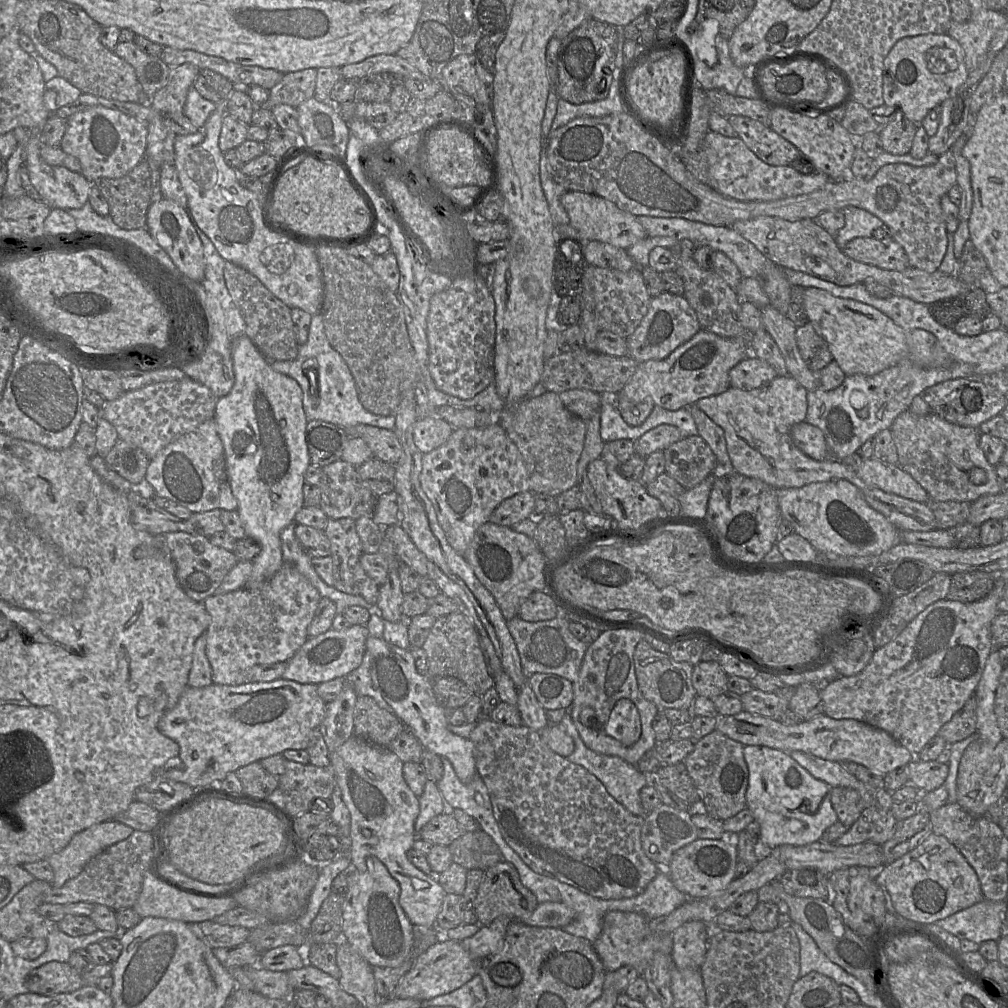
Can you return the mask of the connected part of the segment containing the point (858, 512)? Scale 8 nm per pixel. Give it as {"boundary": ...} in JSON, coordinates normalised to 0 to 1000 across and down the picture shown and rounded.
{"boundary":[[[839,476],[808,478],[792,484],[773,484],[770,489],[776,514],[784,517],[789,529],[801,535],[813,549],[835,552],[870,551],[894,539],[894,527],[876,510],[864,504],[855,487]]]}

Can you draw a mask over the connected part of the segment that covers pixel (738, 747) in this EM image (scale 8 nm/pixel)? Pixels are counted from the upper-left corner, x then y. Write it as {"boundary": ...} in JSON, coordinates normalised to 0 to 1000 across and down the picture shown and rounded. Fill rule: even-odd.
{"boundary":[[[709,723],[690,736],[688,745],[679,753],[682,766],[693,787],[694,794],[687,798],[692,808],[700,807],[709,813],[720,813],[740,802],[742,761],[738,754],[737,741],[738,739]]]}

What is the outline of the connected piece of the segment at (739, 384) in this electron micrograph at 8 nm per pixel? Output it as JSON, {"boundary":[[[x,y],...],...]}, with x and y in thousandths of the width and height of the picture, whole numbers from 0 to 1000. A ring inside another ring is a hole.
{"boundary":[[[744,350],[724,367],[724,384],[745,387],[763,380],[771,373],[764,361]]]}

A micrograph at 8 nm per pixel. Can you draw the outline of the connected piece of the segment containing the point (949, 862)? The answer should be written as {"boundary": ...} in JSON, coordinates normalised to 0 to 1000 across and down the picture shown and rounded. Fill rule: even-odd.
{"boundary":[[[927,826],[894,851],[868,864],[868,873],[884,893],[883,904],[909,916],[928,916],[977,892],[965,860],[939,831]]]}

